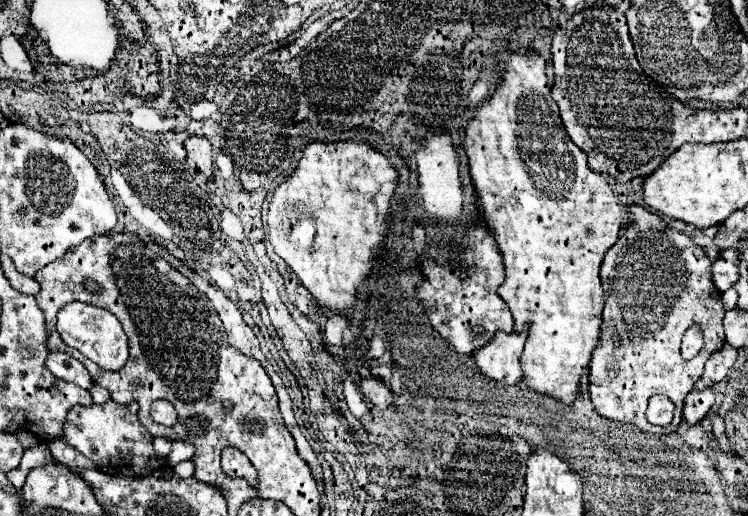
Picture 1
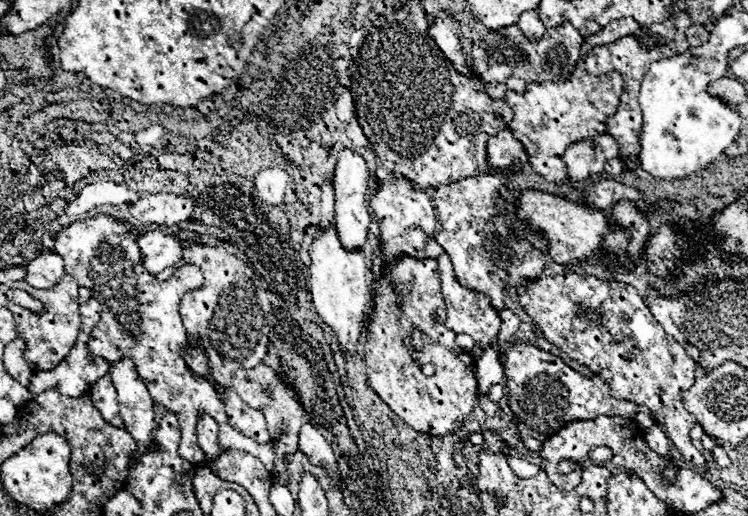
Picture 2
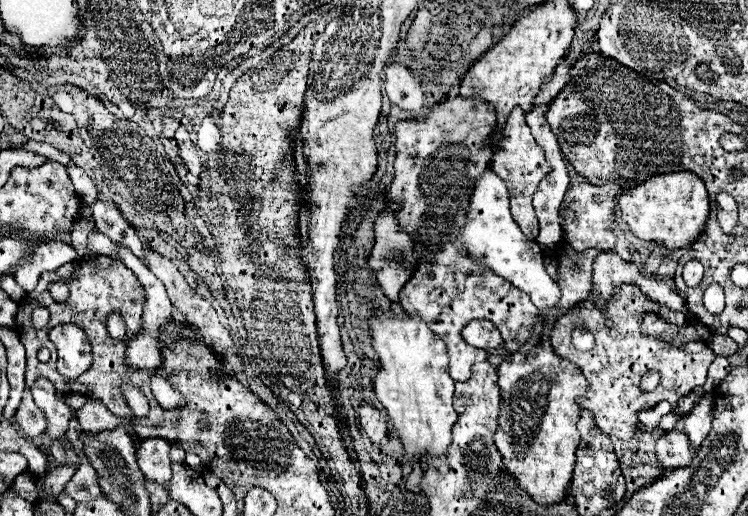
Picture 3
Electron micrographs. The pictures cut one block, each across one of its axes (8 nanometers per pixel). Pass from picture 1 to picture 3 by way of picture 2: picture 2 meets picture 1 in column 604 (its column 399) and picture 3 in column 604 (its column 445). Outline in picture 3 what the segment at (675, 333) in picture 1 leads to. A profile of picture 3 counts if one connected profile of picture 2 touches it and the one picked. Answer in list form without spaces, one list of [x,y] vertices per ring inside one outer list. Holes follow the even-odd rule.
[[[622,284],[614,288],[612,298],[604,304],[604,308],[598,308],[594,304],[594,296],[590,296],[582,302],[574,304],[574,314],[566,314],[556,320],[554,330],[550,334],[550,342],[558,356],[568,358],[570,362],[578,364],[584,370],[584,376],[590,382],[588,394],[580,398],[580,408],[590,410],[594,416],[594,424],[600,434],[616,436],[618,440],[632,440],[638,432],[640,420],[636,418],[636,412],[644,408],[652,408],[662,400],[668,400],[676,404],[684,394],[690,394],[696,386],[704,386],[708,366],[714,362],[716,354],[708,348],[706,342],[686,342],[682,346],[672,346],[668,342],[656,340],[654,336],[644,336],[640,332],[640,322],[648,312],[658,312],[654,304],[650,304],[640,288],[636,284]],[[612,318],[616,326],[608,328],[604,326],[604,320]],[[576,324],[582,324],[588,328],[596,338],[596,350],[584,354],[578,352],[572,344],[572,330]],[[646,370],[658,370],[662,374],[662,382],[654,392],[640,392],[638,382],[640,376]]]

